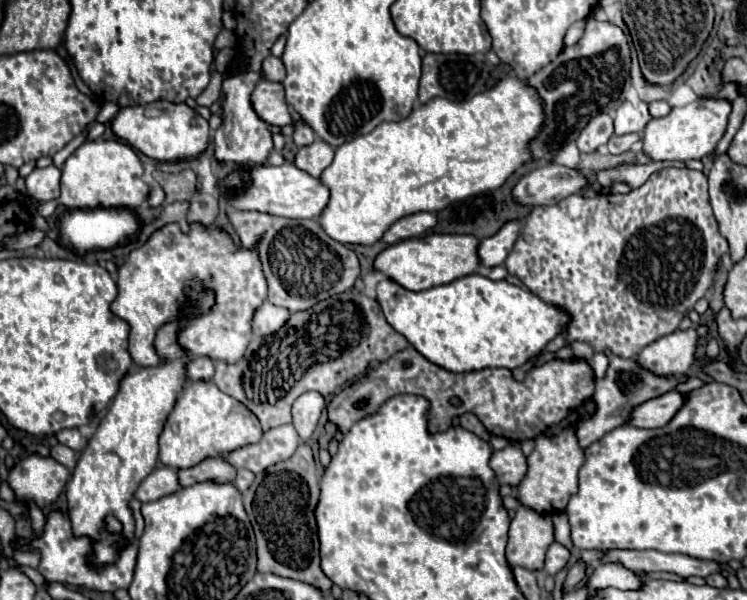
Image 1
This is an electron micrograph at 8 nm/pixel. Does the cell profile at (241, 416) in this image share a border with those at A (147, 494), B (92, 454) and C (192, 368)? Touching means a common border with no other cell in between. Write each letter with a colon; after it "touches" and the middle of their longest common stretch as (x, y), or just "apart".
A: touches (168, 466)
B: touches (166, 420)
C: touches (198, 380)

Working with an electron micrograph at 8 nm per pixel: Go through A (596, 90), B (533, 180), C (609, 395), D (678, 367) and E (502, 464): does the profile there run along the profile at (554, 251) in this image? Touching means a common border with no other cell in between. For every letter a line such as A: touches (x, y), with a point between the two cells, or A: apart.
A: apart
B: touches (556, 202)
C: touches (624, 357)
D: touches (655, 340)
E: apart

